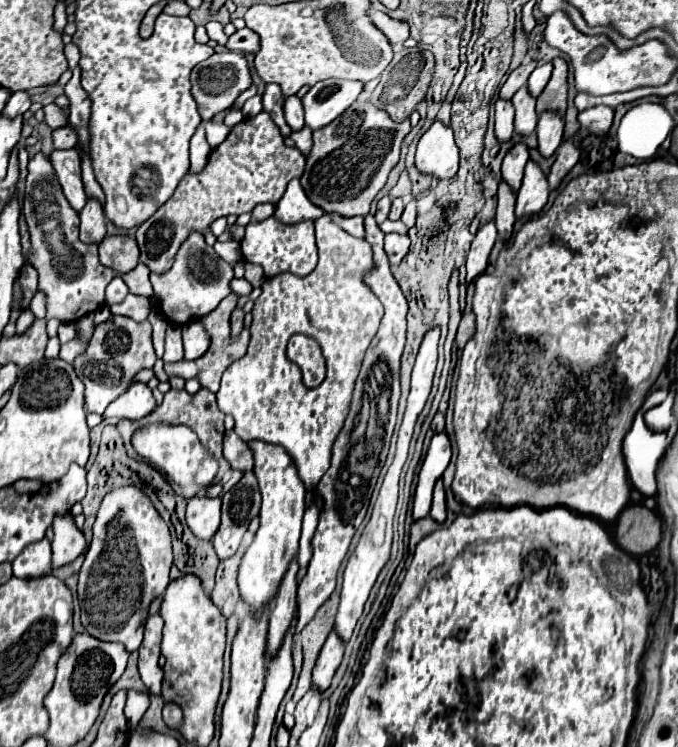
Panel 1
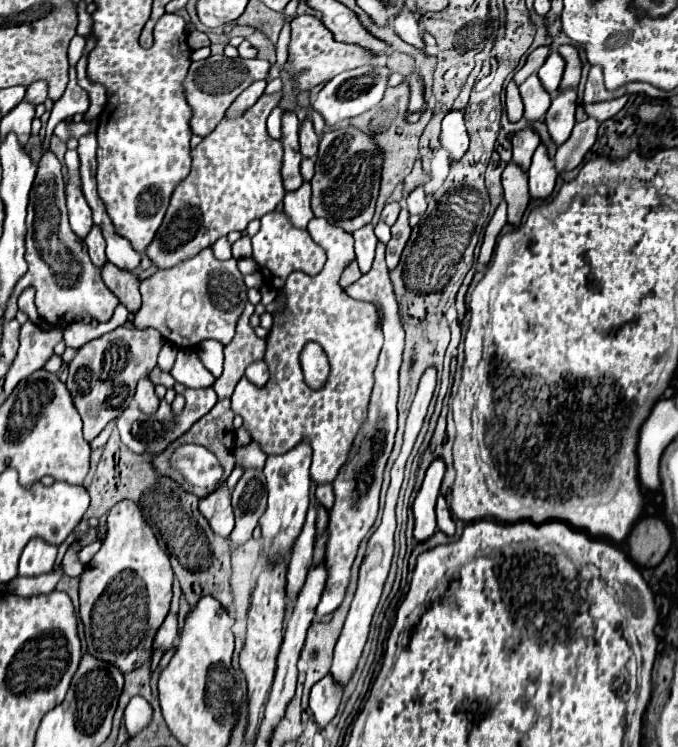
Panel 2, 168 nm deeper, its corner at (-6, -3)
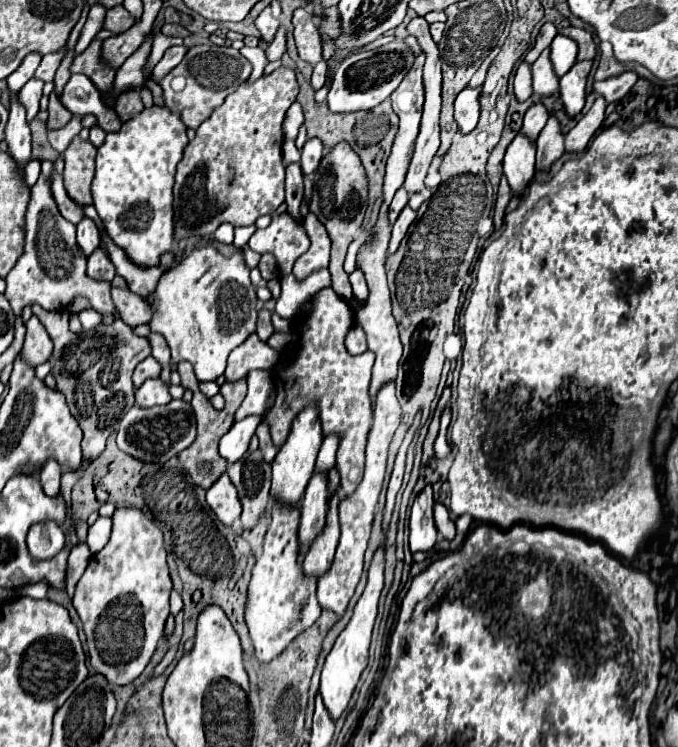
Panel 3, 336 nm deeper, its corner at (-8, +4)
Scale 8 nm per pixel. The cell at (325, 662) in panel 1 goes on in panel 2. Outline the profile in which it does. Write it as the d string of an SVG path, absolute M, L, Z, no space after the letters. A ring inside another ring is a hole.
M331 674L321 678L311 688L309 708L311 708L311 714L319 728L325 728L327 722L337 714L341 696L343 696L343 692L339 692L339 688L335 688L335 680L331 680Z

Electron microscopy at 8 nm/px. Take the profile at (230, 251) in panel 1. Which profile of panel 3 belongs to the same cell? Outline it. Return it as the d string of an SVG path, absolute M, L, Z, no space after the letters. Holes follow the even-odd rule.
M229 223L219 225L219 229L215 231L215 239L219 243L233 243L233 225L229 225Z

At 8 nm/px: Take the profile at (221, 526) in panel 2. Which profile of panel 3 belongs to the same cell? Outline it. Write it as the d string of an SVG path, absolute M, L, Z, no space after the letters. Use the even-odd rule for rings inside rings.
M223 473L217 483L207 491L207 503L215 511L221 523L231 525L241 515L241 503L237 497L237 489L231 483L229 475Z

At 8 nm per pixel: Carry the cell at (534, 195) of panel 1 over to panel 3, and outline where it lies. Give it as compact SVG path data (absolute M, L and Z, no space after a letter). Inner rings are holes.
M551 115L535 141L537 143L537 169L549 169L549 165L565 153L563 139L565 137L561 133L561 125L557 117Z

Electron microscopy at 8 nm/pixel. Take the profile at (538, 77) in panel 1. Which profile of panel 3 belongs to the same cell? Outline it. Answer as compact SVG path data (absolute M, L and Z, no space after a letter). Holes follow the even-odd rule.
M559 33L551 43L551 61L557 77L563 77L577 61L577 43Z

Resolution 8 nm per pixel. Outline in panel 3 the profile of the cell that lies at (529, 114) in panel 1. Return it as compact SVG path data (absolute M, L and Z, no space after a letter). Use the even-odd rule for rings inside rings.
M545 49L533 63L533 93L545 97L559 89L559 79L553 73L553 63L549 61L549 49Z

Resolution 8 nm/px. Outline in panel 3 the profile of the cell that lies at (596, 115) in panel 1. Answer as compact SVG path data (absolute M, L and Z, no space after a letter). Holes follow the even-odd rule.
M625 71L619 77L609 77L605 81L595 81L593 89L599 95L603 95L607 103L613 103L613 101L619 101L621 97L625 97L629 93L629 89L635 85L637 79L639 77L637 77L635 71Z

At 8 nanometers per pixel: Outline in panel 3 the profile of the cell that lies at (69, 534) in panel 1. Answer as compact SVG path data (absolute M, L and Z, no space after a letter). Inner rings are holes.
M99 517L91 527L89 527L89 535L87 535L87 545L89 545L89 551L95 555L99 553L105 543L109 541L109 535L111 535L111 519L109 517Z

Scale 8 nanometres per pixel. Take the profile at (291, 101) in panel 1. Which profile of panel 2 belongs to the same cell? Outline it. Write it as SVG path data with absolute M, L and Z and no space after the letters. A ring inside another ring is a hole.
M305 118L301 122L301 128L299 128L299 144L301 144L301 154L303 156L315 156L317 154L319 138L317 138L317 134L313 130L311 118Z

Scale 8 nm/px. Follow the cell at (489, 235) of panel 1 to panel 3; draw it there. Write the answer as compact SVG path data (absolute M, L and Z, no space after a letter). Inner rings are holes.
M501 177L501 183L499 183L499 191L497 191L497 201L495 201L495 225L501 225L503 223L503 215L505 215L505 207L511 199L511 189L509 189L509 183L505 177Z

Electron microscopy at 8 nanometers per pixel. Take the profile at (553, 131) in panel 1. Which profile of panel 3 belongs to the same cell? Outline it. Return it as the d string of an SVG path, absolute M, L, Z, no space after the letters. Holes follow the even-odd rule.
M577 61L565 73L565 77L561 77L559 93L561 93L563 105L569 113L569 117L575 117L585 105L585 85L587 85L591 65L593 65L593 61Z

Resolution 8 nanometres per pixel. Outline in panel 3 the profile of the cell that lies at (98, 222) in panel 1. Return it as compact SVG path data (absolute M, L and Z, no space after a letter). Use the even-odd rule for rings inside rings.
M101 249L87 259L87 277L93 277L95 281L111 281L115 277L115 267Z

